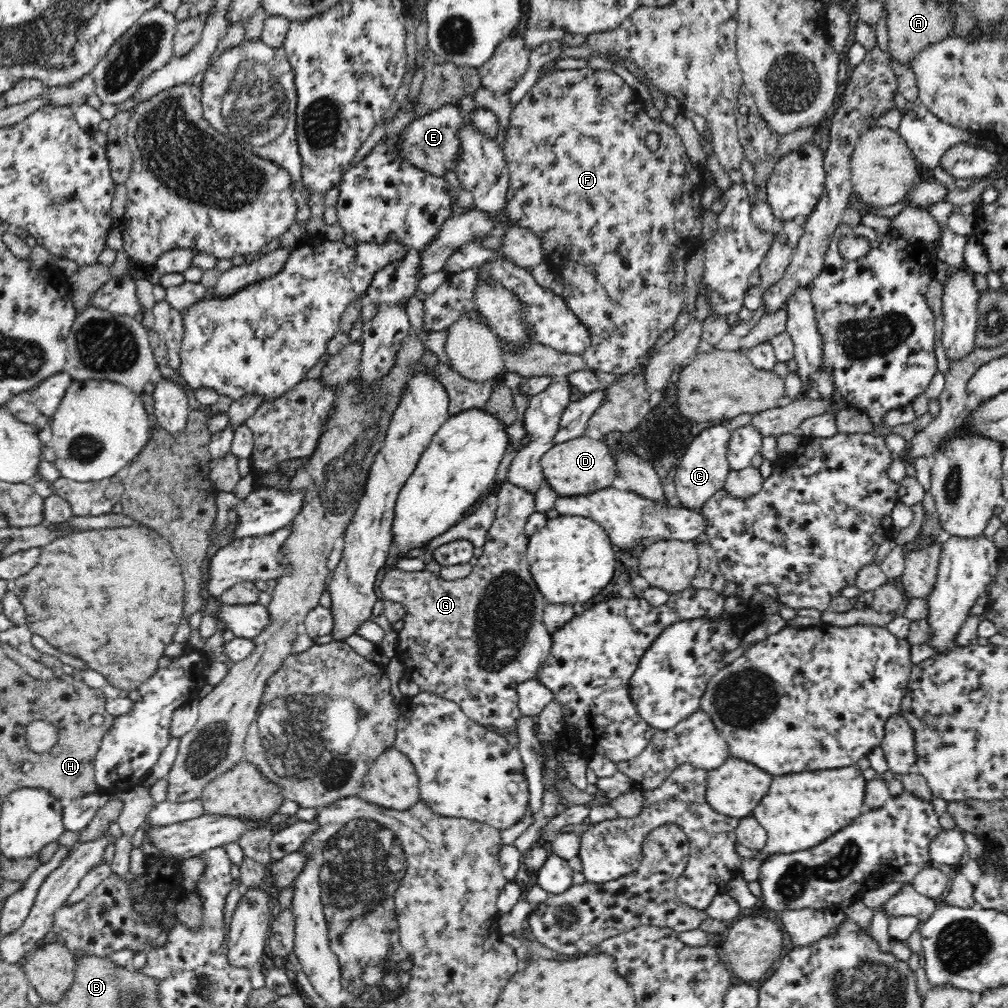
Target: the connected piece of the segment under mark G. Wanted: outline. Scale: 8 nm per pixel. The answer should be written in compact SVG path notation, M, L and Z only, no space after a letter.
M510 482L499 488L495 519L488 529L484 554L478 558L478 564L469 576L446 580L425 570L405 572L395 568L384 574L378 586L382 593L381 600L398 602L406 609L395 654L404 665L406 677L416 683L422 692L436 693L436 696L459 704L474 722L496 726L498 730L515 730L516 725L521 723L516 686L520 682L536 679L550 656L553 643L543 621L547 603L537 589L526 562L529 538L526 537L525 527L536 508L535 494Z

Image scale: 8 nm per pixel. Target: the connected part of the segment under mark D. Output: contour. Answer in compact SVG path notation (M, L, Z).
M585 434L580 438L554 445L540 459L540 464L545 479L560 497L585 495L610 487L617 476L615 459L608 445Z

